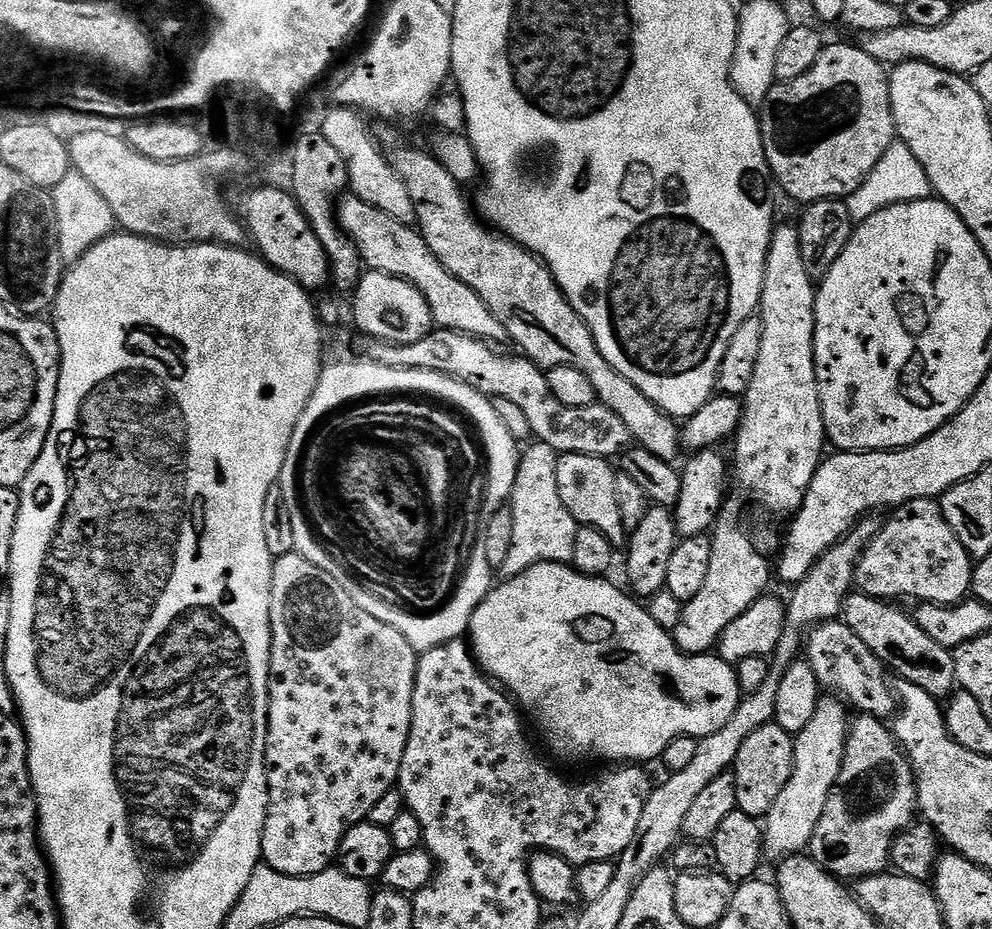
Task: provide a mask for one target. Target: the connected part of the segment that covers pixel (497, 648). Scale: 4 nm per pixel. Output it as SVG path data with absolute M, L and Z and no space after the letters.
M542 562L522 570L514 578L500 582L485 596L484 601L472 610L472 619L468 621L467 635L472 636L470 647L481 668L499 687L507 690L513 701L525 713L528 712L545 728L544 736L548 744L560 756L568 756L577 752L580 756L601 756L604 760L620 760L616 762L644 762L640 760L659 761L664 755L666 746L674 742L674 738L695 736L703 738L722 730L726 722L734 714L740 704L742 693L738 686L738 678L733 665L725 662L719 654L705 654L703 656L690 656L682 652L672 639L671 631L662 626L652 617L651 611L644 608L639 599L633 598L623 587L615 588L611 579L584 576L568 564L555 564Z

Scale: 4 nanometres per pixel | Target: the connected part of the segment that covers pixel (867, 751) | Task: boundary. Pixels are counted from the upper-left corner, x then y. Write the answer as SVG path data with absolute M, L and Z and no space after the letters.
M857 715L848 730L842 770L826 802L826 810L822 810L822 818L814 826L812 861L844 882L887 873L894 838L912 827L919 807L912 763L896 743L893 729L876 716Z

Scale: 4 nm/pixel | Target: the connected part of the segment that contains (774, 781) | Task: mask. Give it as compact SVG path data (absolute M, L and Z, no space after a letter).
M774 722L754 730L754 734L742 742L742 750L738 750L734 765L737 809L757 818L767 816L770 806L778 802L778 794L786 790L786 782L790 782L793 766L793 733L782 730Z

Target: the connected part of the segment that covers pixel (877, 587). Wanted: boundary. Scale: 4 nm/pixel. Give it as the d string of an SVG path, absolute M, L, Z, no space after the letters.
M935 499L931 500L911 500L905 504L901 504L899 508L891 513L892 516L887 521L883 521L880 533L864 547L864 552L860 555L860 561L856 563L856 583L855 587L863 592L866 596L874 596L878 600L885 602L904 602L900 600L912 600L911 602L919 602L921 604L959 604L965 599L972 590L972 573L974 571L974 561L972 556L966 550L966 546L962 546L962 542L958 542L958 534L954 534L954 530L950 530L950 522L946 522L946 518L942 514L939 503Z

